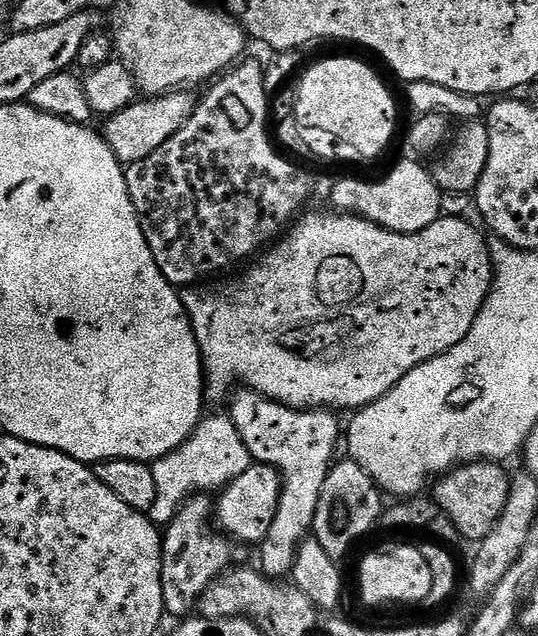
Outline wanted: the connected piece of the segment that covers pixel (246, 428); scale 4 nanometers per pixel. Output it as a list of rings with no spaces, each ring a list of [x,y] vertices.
[[[247,390],[237,391],[231,400],[232,421],[234,426],[238,426],[238,434],[242,434],[242,442],[246,442],[246,450],[250,450],[253,461],[270,466],[280,474],[278,514],[274,514],[274,522],[270,522],[270,534],[266,534],[258,546],[258,568],[265,576],[284,578],[292,571],[300,543],[309,539],[312,532],[318,498],[322,498],[322,486],[337,459],[336,443],[342,440],[342,420],[340,424],[336,417],[339,415],[332,410],[287,408]]]

